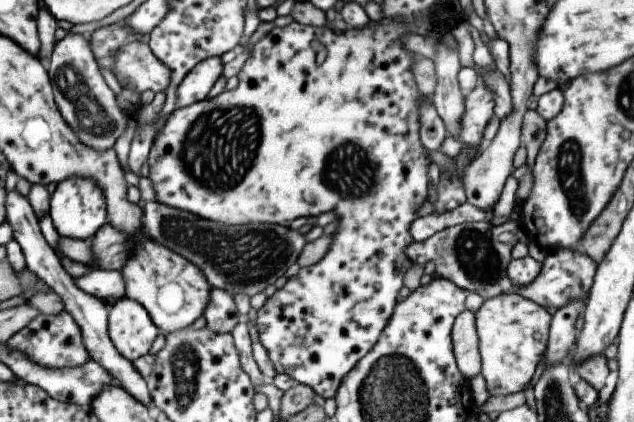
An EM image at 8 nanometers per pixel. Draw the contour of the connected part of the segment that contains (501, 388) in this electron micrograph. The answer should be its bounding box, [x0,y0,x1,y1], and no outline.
[475,292,552,396]

